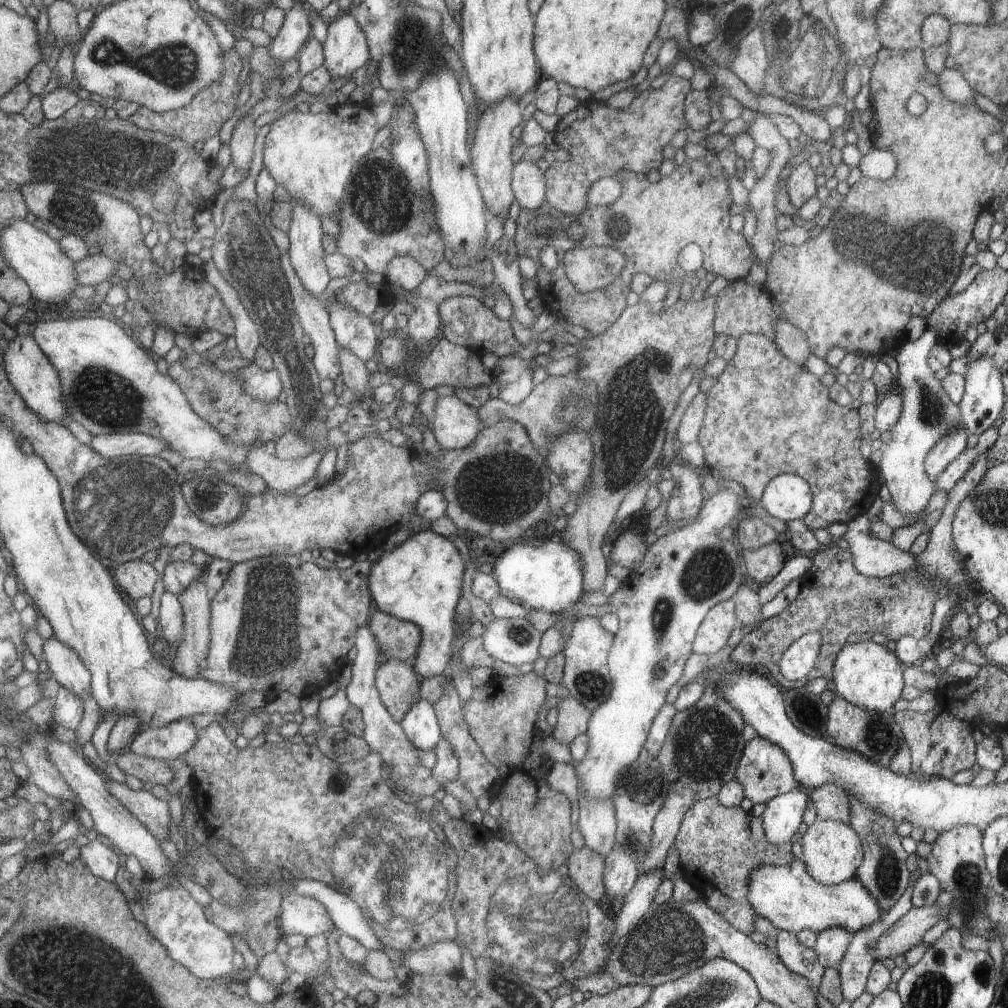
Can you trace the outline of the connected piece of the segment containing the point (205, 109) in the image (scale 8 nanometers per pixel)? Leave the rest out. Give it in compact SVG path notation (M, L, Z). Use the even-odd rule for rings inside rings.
M234 48L227 52L227 68L223 75L223 80L215 83L208 89L200 92L191 102L182 109L175 110L174 113L155 113L145 107L138 107L134 114L127 119L141 129L160 132L163 135L173 136L193 145L198 140L205 142L207 139L216 135L220 126L233 115L234 102L236 102L237 82L236 78L240 76L242 70L242 60Z

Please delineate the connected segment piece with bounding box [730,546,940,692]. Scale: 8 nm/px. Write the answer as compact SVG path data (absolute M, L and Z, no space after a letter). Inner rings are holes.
M826 546L814 554L811 570L801 579L800 592L795 601L779 615L762 620L760 626L738 642L730 653L731 662L746 668L762 668L767 676L785 690L792 690L782 673L779 662L784 651L807 632L816 631L821 636L822 644L815 667L808 673L808 678L827 680L827 689L835 692L832 671L836 655L848 643L850 634L862 634L865 631L880 632L889 640L898 642L903 636L916 640L924 639L930 632L930 622L936 593L937 581L922 574L921 567L902 575L884 577L865 577L853 565L853 556L849 550L839 546ZM919 575L922 576L917 582Z

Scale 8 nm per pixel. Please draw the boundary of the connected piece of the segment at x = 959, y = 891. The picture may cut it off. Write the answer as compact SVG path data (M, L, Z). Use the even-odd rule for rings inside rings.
M960 825L955 826L954 828L951 828L949 831L944 831L943 833L940 833L934 843L932 843L932 851L927 856L927 863L928 863L928 873L932 873L940 883L941 890L946 890L946 892L950 892L952 894L952 902L951 905L954 906L950 909L949 915L946 919L948 919L948 922L950 923L950 926L957 928L961 934L972 934L972 936L980 936L980 938L989 938L989 932L993 930L994 924L993 922L988 918L987 915L987 906L986 901L987 898L990 896L991 893L991 874L988 872L987 866L985 865L985 856L983 851L983 831L981 831L979 828L976 828L974 825Z

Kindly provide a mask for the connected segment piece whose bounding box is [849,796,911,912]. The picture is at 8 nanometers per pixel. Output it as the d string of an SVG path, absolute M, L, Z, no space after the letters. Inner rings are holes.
M849 796L849 799L851 800L849 825L856 831L863 846L863 861L856 871L855 878L873 896L882 912L886 912L896 904L907 887L911 873L906 867L906 858L909 854L900 843L902 837L896 834L899 825L896 821L870 809L856 797Z

